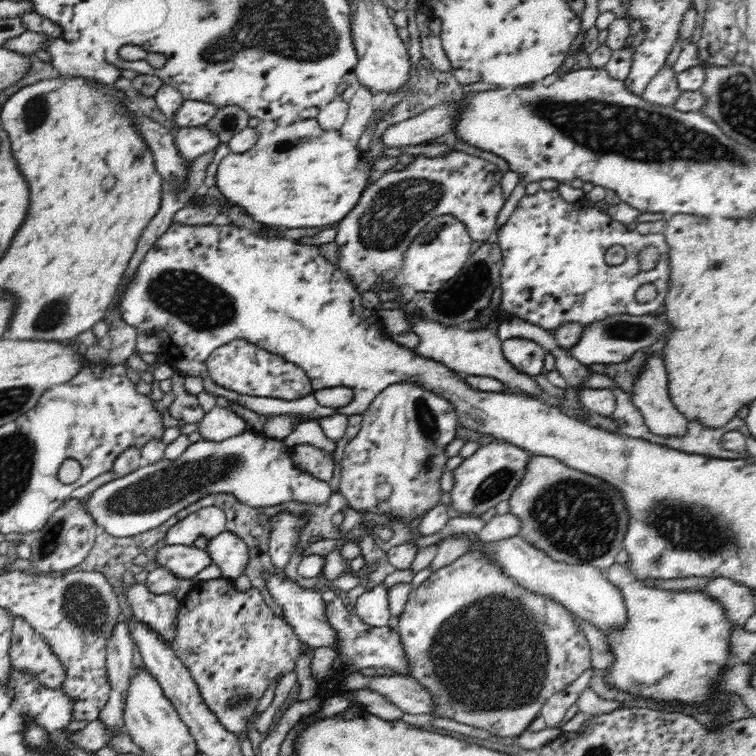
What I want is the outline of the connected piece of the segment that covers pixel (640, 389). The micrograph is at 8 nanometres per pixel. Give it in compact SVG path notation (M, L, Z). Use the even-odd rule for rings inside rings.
M649 348L640 350L643 353L643 365L631 382L631 389L627 392L629 401L643 416L647 431L660 438L684 438L688 434L689 422L674 408L667 391L667 374L663 360L656 351Z

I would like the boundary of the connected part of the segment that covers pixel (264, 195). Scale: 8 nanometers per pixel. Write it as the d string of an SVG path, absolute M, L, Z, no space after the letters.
M300 120L292 126L277 125L271 132L262 132L252 148L243 153L230 152L217 165L214 186L230 205L240 206L246 216L262 226L278 229L314 228L337 225L350 214L370 178L371 162L360 159L357 142L344 140L334 132L324 132L317 120Z

